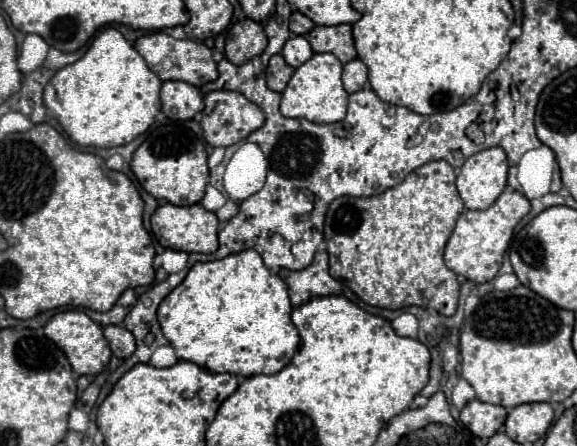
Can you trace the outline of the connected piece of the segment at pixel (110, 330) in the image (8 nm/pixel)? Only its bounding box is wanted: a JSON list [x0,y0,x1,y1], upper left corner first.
[104,326,136,358]

